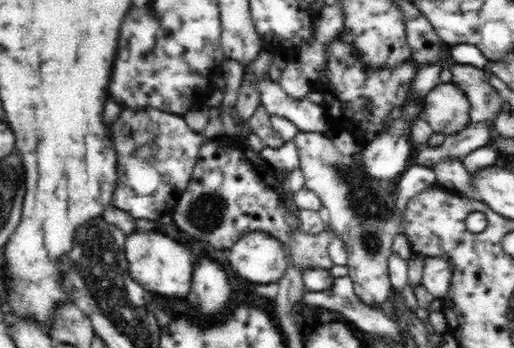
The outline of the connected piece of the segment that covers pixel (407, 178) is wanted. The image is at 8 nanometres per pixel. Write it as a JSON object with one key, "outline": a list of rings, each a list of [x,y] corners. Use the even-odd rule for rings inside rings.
{"outline":[[[416,165],[404,171],[399,177],[398,193],[395,195],[400,218],[403,217],[408,199],[437,184],[434,169]]]}

